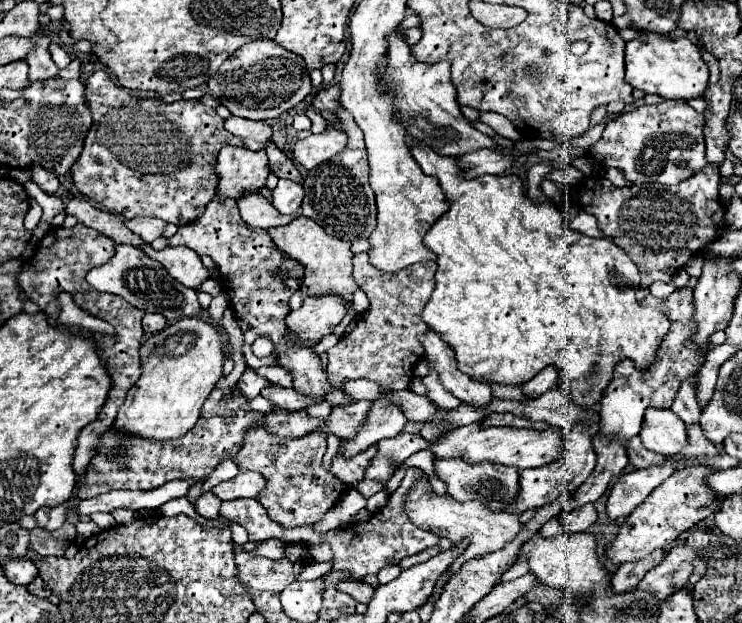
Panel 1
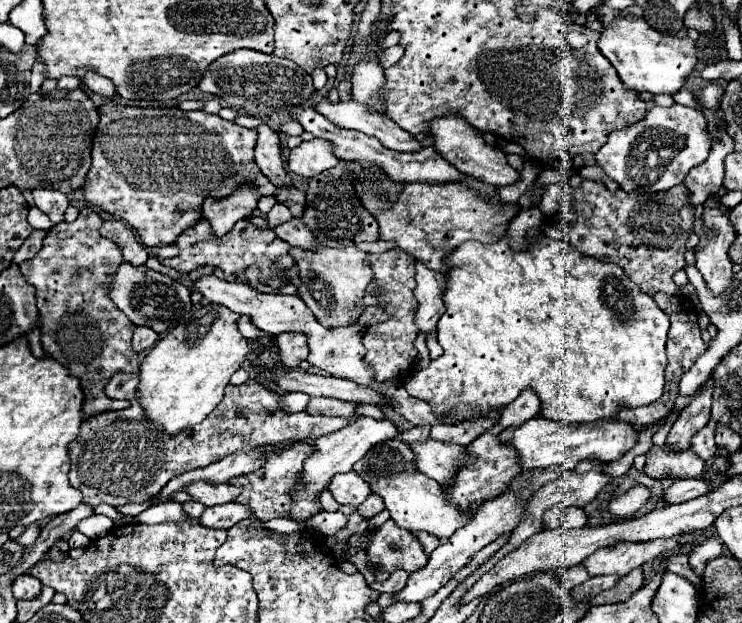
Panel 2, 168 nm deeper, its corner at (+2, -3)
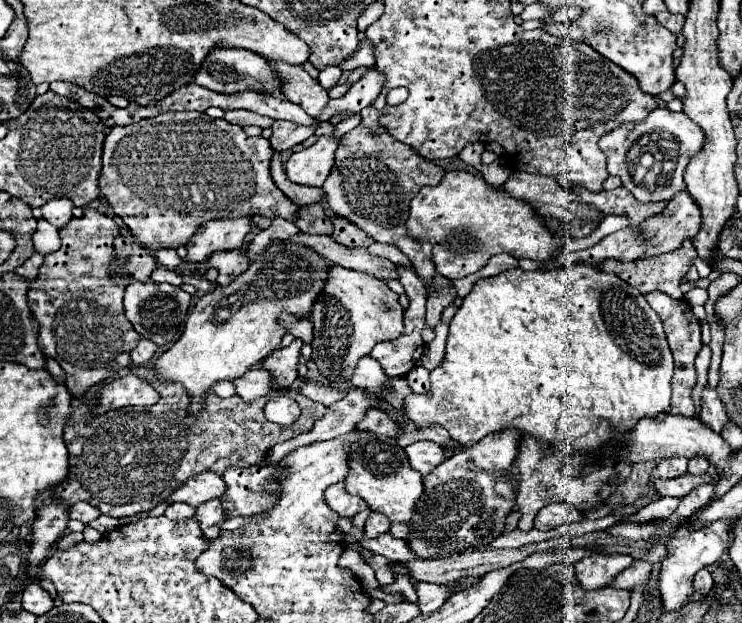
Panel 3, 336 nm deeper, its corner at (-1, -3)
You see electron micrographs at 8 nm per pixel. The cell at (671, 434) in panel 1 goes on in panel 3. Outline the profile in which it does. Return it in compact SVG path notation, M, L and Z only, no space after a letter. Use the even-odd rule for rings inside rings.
M684 473L676 479L654 479L654 487L658 491L658 495L670 495L670 497L682 497L688 495L694 487L702 485L702 483L712 483L714 477L704 473L704 475L692 475L692 473Z

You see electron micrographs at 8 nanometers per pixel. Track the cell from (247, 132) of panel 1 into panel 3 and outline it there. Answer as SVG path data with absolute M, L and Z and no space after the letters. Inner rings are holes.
M274 151L272 155L272 161L270 161L270 173L272 173L272 179L276 183L276 187L288 197L292 199L296 205L310 205L310 203L316 203L324 197L324 191L318 189L318 187L304 187L304 185L296 185L288 179L288 175L284 173L284 167L282 167L282 161L280 161L280 151Z

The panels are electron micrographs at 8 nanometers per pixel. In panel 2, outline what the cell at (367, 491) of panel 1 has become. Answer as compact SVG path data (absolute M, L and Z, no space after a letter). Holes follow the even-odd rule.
M369 495L369 501L365 501L365 503L361 503L361 507L357 507L357 513L363 517L363 519L371 519L371 517L375 517L377 513L381 513L385 509L385 505L383 505L383 499L379 497L379 495Z

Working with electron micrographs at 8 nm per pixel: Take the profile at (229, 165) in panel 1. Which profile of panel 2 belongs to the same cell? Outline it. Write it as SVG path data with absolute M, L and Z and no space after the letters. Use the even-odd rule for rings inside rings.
M243 183L241 187L235 187L231 197L225 199L205 199L203 203L203 219L211 225L211 231L217 237L227 235L237 221L249 219L257 207L259 195L253 185Z

